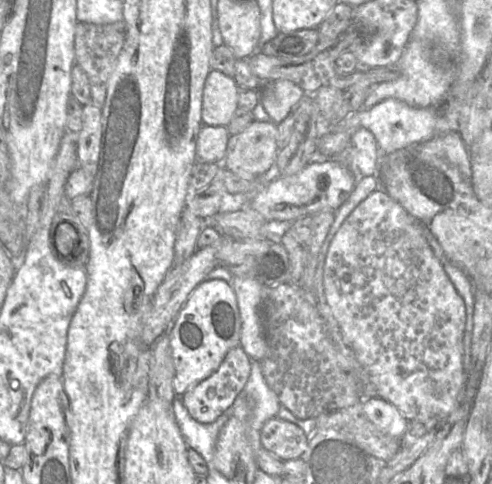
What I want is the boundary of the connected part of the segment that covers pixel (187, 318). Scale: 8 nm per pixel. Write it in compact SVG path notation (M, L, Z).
M205 279L190 294L168 330L175 367L173 388L182 397L212 375L228 351L240 345L241 319L235 292L220 279Z

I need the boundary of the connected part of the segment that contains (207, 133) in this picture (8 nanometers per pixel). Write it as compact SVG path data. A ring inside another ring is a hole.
M203 125L196 141L196 161L222 163L226 154L229 133L224 126Z

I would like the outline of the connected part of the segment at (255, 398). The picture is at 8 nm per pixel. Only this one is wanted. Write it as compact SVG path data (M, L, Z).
M250 359L250 363L251 372L249 379L243 389L243 393L252 399L253 411L249 426L249 441L256 458L256 453L260 448L262 448L260 440L262 426L267 420L278 415L282 405L275 392L267 385L261 370L260 362Z

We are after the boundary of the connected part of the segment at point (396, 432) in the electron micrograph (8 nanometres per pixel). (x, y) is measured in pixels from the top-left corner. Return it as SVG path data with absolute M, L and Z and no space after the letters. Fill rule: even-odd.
M378 397L362 401L365 416L386 434L402 439L409 427L409 421L391 403Z

